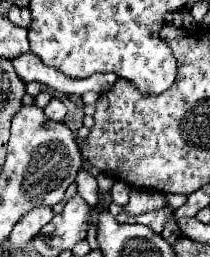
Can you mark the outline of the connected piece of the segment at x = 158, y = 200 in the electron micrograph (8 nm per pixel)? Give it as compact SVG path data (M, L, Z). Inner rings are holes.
M132 188L130 192L130 202L122 208L122 212L116 218L116 222L128 222L132 216L136 214L142 214L142 212L150 212L150 210L160 210L164 208L166 202L164 202L164 194L158 194L158 192L150 192L150 190L136 190Z

